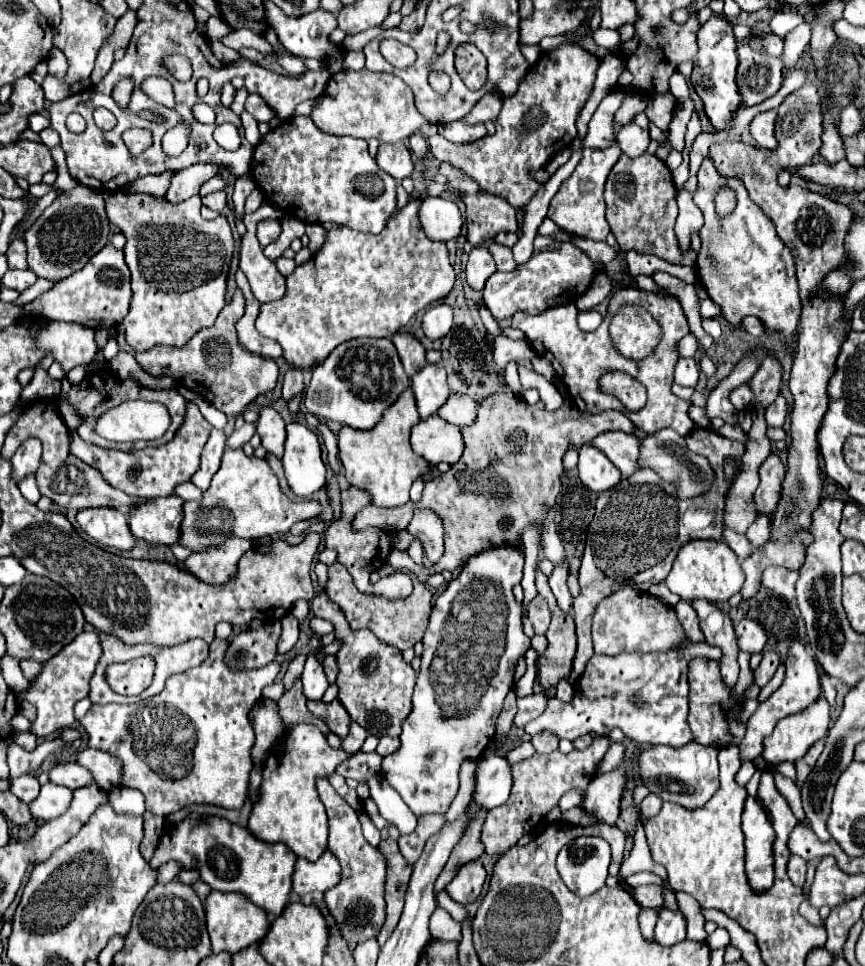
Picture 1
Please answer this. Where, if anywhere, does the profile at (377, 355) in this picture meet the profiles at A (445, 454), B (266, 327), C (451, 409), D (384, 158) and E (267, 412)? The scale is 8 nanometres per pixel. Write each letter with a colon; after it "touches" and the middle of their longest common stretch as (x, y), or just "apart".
A: apart
B: touches (351, 339)
C: apart
D: apart
E: apart

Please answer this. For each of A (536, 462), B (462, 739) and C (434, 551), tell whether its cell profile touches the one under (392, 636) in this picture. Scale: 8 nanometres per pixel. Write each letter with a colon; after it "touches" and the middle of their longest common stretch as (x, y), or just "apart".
A: touches (416, 576)
B: touches (428, 620)
C: apart

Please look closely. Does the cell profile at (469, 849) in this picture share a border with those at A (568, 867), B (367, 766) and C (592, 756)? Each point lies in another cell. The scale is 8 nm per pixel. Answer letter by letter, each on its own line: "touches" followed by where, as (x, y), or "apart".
A: apart
B: apart
C: touches (481, 832)

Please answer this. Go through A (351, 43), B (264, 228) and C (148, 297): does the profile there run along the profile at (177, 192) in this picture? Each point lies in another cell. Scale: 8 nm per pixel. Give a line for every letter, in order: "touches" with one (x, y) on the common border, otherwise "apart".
A: apart
B: apart
C: touches (171, 202)

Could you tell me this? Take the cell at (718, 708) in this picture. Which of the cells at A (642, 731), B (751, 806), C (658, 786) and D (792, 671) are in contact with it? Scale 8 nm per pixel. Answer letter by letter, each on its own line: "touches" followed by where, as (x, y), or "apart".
A: touches (688, 691)
B: apart
C: touches (706, 745)
D: touches (744, 735)

